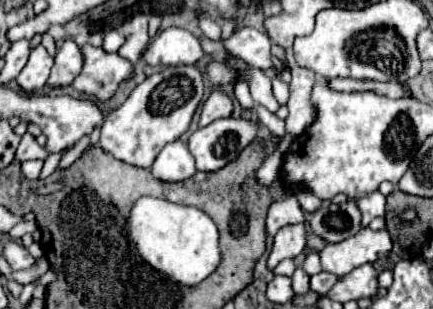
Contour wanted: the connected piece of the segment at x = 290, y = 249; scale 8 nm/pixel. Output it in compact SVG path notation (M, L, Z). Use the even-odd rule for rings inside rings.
M304 224L284 226L274 236L274 246L268 258L268 270L274 270L276 264L284 258L296 258L304 248L306 248L306 226Z

